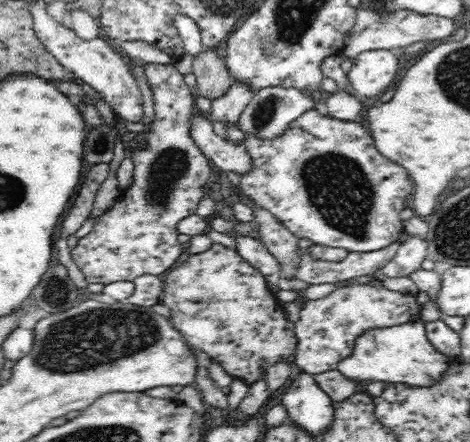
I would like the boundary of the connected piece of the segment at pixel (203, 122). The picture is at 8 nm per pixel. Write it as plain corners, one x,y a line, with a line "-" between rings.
198,112
190,118
190,135
206,158
228,173
248,174
254,168
250,153
243,144
236,146
218,128
213,126
208,114

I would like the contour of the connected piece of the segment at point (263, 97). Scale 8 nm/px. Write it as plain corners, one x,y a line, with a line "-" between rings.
268,86
260,88
252,95
248,106
242,111
237,125
247,136
272,140
276,136
282,136
282,132
288,128
290,122
314,108
315,101
311,96
302,95
292,87

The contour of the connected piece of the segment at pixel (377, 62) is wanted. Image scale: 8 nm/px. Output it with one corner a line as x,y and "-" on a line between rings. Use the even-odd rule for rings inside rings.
367,50
353,60
347,78
358,94
367,98
381,96
392,84
398,72
398,62
395,50

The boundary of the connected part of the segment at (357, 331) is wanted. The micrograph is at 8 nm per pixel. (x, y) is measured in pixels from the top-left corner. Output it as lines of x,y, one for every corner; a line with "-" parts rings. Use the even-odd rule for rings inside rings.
352,285
339,287
321,300
307,300
300,309
300,318
294,323
298,339
294,362
303,372
320,374
336,369
340,360
352,356
354,342
363,333
373,329
396,327
421,322
421,305
415,295
392,292
384,286

